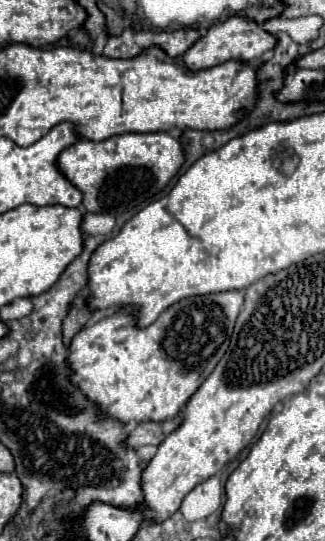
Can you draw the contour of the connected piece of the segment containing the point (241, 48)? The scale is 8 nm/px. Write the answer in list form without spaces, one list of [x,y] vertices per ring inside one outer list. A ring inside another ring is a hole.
[[[230,17],[224,23],[212,25],[208,29],[208,33],[198,39],[184,55],[184,63],[190,71],[200,71],[200,69],[210,69],[216,67],[220,63],[226,63],[230,59],[234,61],[252,61],[252,59],[260,59],[266,51],[276,47],[276,35],[264,31],[256,21],[248,19],[248,17]]]

